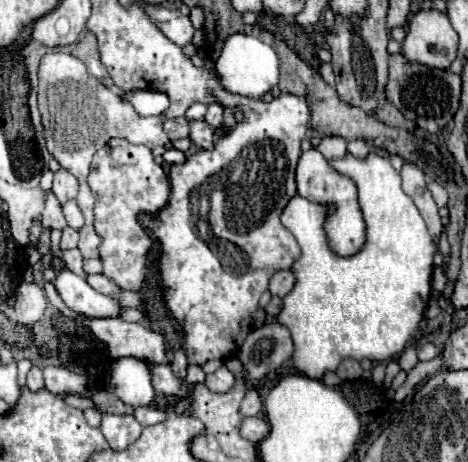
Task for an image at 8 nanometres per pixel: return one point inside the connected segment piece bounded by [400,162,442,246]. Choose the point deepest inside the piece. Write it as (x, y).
(414, 183)

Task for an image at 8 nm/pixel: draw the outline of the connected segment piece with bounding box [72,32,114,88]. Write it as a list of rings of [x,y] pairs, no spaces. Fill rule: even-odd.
[[[88,32],[88,34],[72,48],[72,54],[74,54],[76,58],[80,58],[80,60],[88,66],[88,72],[90,72],[94,78],[98,78],[98,80],[100,80],[102,84],[106,84],[108,88],[114,86],[112,80],[110,80],[110,76],[108,76],[108,72],[106,72],[106,68],[104,68],[102,62],[100,62],[96,36],[94,36],[92,32]]]

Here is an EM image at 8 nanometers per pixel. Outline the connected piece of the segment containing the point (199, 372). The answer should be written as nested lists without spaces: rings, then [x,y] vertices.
[[[188,364],[186,376],[184,376],[184,382],[186,382],[188,388],[194,388],[194,386],[198,386],[198,384],[204,384],[204,378],[206,378],[206,374],[204,374],[202,366],[198,366],[198,364]]]

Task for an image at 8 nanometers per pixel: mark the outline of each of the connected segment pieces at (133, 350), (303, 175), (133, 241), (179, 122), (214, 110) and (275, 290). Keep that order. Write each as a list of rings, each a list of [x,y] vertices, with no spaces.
[[[84,318],[84,326],[108,346],[112,358],[134,356],[148,364],[170,364],[164,336],[146,324],[126,322],[122,318]]]
[[[310,148],[302,152],[300,156],[300,162],[296,168],[296,184],[298,184],[298,194],[302,198],[330,208],[328,216],[324,218],[324,234],[326,234],[330,250],[344,258],[360,252],[366,244],[366,224],[362,218],[362,210],[358,206],[358,188],[354,180],[336,172],[316,148]]]
[[[108,140],[92,160],[92,168],[88,174],[88,186],[96,196],[94,208],[94,228],[102,238],[98,248],[102,260],[102,274],[108,276],[118,288],[140,292],[148,276],[150,268],[150,252],[156,246],[152,234],[138,222],[138,214],[158,214],[170,196],[170,182],[160,164],[154,162],[150,148],[136,146],[126,140]]]
[[[186,116],[174,118],[174,120],[166,120],[164,122],[164,132],[168,134],[168,138],[172,142],[178,140],[178,138],[186,138],[190,134],[190,120]]]
[[[216,102],[210,104],[204,120],[206,120],[212,128],[220,128],[222,122],[224,122],[224,106],[222,106],[222,104],[216,104]]]
[[[282,270],[282,272],[276,272],[270,280],[270,292],[274,296],[280,296],[284,298],[292,288],[294,288],[294,282],[296,282],[296,276],[292,270]]]

